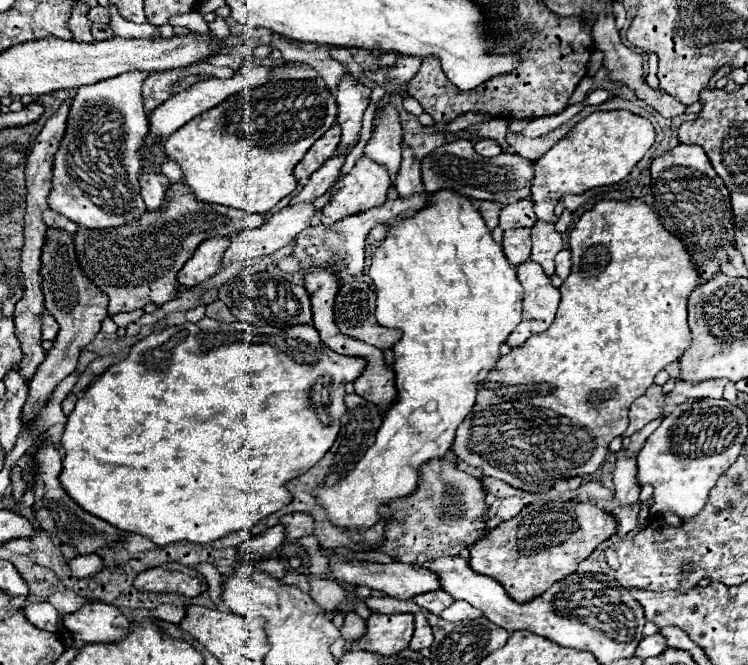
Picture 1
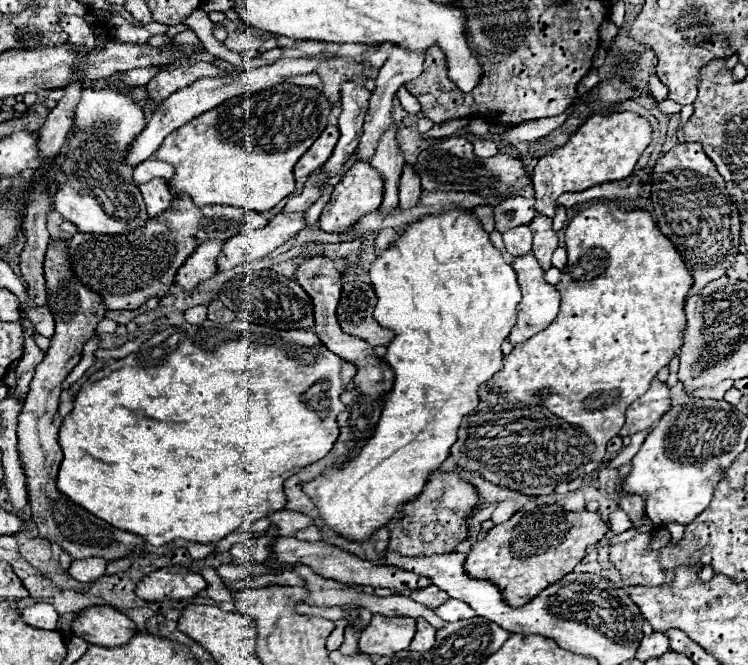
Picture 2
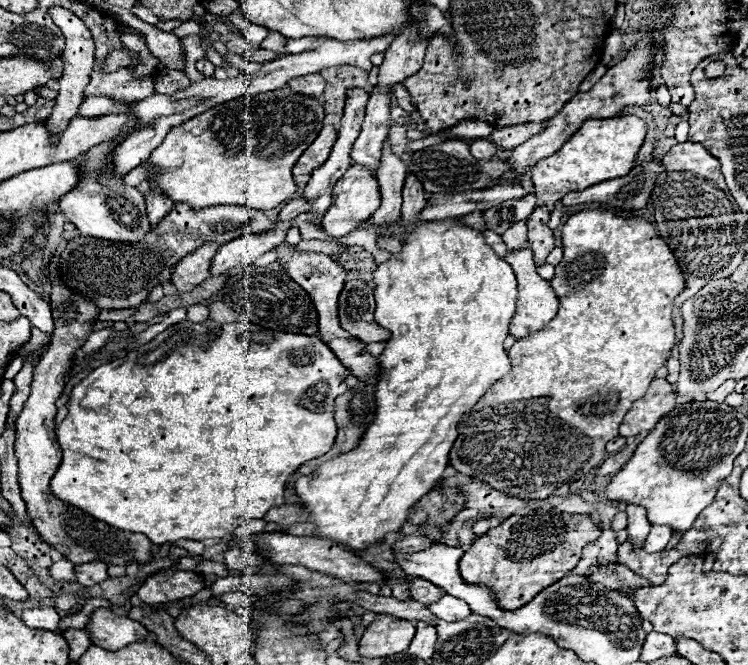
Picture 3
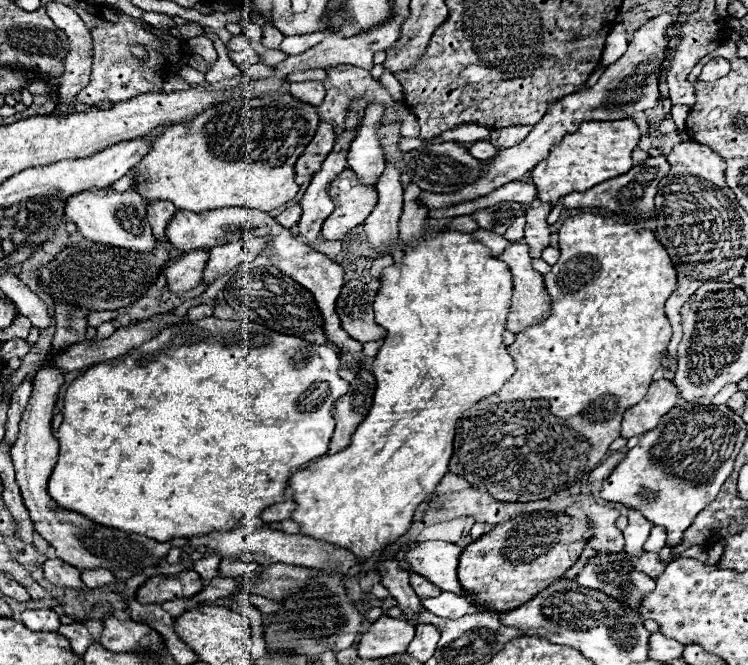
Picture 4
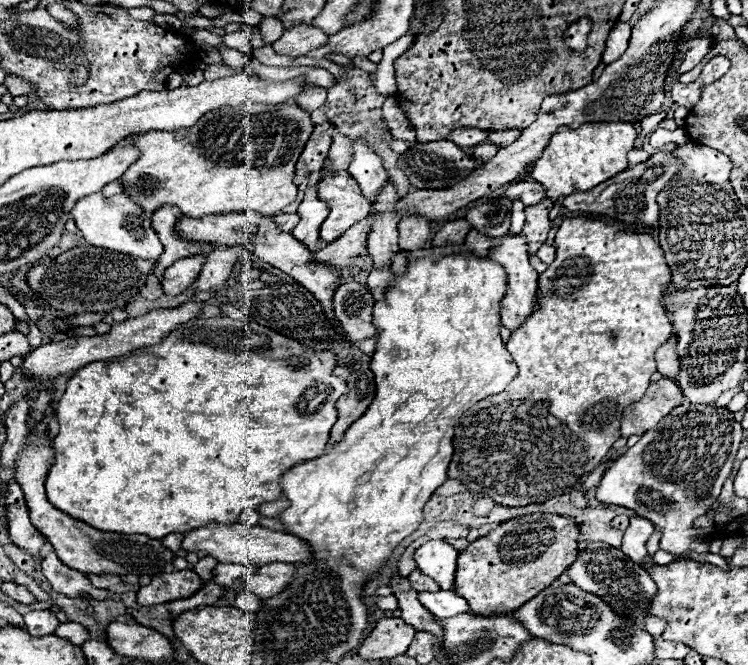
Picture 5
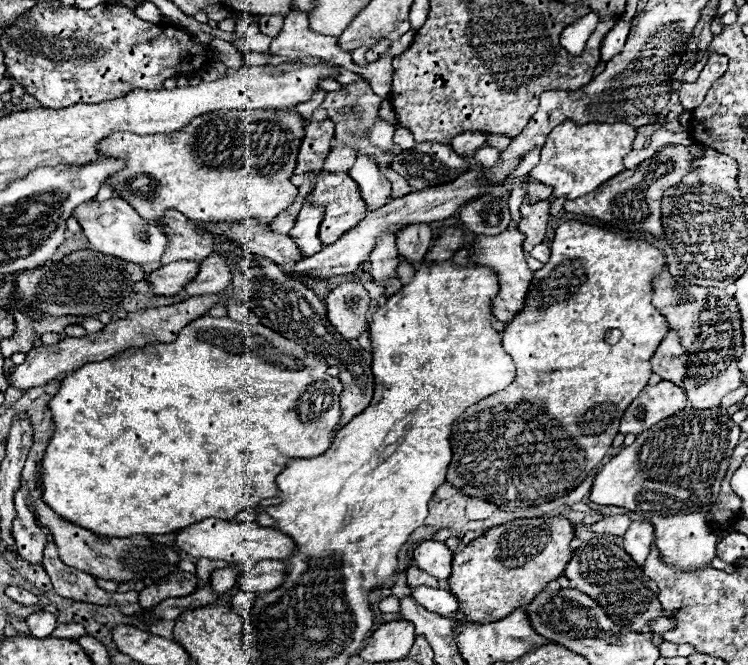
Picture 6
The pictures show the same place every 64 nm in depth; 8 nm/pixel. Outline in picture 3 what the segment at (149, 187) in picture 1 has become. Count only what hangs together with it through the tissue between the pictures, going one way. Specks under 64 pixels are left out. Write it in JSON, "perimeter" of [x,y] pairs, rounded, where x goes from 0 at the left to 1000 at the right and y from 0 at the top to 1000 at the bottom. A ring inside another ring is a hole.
{"perimeter":[[[193,289],[195,298],[195,310],[198,310],[198,331],[203,337],[203,343],[211,340],[211,334],[217,334],[222,328],[222,322],[227,322],[227,316],[233,313],[233,304],[227,298],[222,298],[214,289]]]}

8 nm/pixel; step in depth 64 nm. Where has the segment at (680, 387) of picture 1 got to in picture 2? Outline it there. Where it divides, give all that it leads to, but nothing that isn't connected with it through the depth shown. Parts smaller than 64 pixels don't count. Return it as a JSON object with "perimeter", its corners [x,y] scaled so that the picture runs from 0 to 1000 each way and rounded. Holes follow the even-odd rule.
{"perimeter":[[[968,571],[968,574],[963,574],[960,580],[955,580],[955,583],[939,583],[939,586],[925,586],[925,589],[917,589],[917,592],[922,592],[922,595],[933,595],[933,598],[952,598],[952,602],[965,602],[968,598],[968,592],[971,592],[971,586],[973,583],[979,583],[979,571]]]}

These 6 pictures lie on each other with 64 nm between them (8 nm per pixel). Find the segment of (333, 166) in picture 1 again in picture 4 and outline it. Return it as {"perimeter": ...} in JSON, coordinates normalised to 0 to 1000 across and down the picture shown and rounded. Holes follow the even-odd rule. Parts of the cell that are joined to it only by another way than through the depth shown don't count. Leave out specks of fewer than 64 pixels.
{"perimeter":[[[393,310],[393,313],[385,313],[385,316],[380,316],[377,322],[372,322],[369,325],[369,331],[372,331],[372,337],[377,337],[380,343],[390,343],[390,340],[396,340],[398,337],[398,331],[401,331],[401,322],[404,322],[404,313],[401,310]]]}

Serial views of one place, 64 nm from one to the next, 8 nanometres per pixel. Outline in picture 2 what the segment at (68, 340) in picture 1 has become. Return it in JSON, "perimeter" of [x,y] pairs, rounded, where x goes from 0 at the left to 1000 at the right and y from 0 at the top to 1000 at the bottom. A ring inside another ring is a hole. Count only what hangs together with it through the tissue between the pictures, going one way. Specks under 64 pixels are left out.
{"perimeter":[[[67,364],[61,391],[59,391],[59,415],[61,415],[61,457],[72,472],[75,499],[70,505],[70,517],[61,526],[59,541],[48,550],[45,568],[40,574],[37,598],[24,626],[24,683],[35,716],[35,737],[37,755],[43,767],[43,782],[51,791],[56,809],[70,818],[78,818],[88,827],[99,842],[112,839],[142,839],[142,842],[160,842],[176,833],[193,833],[193,809],[158,797],[144,785],[123,776],[104,758],[94,755],[75,737],[75,713],[83,695],[83,677],[78,668],[78,644],[72,641],[72,626],[78,617],[78,598],[83,589],[86,568],[96,559],[96,553],[107,544],[110,520],[128,502],[131,484],[139,481],[139,457],[136,445],[120,439],[104,418],[96,412],[91,397],[91,367],[88,364]],[[80,749],[80,752],[78,752]],[[94,815],[94,818],[83,818]]]}

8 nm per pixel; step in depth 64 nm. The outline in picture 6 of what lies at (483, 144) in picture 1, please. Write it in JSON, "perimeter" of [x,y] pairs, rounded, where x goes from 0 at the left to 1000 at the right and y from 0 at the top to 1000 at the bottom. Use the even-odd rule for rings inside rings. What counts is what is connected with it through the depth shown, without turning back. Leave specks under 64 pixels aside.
{"perimeter":[[[650,220],[650,223],[644,223],[642,229],[634,232],[634,244],[636,244],[636,250],[639,250],[642,256],[655,256],[658,250],[666,247],[666,235],[668,235],[666,226]]]}

